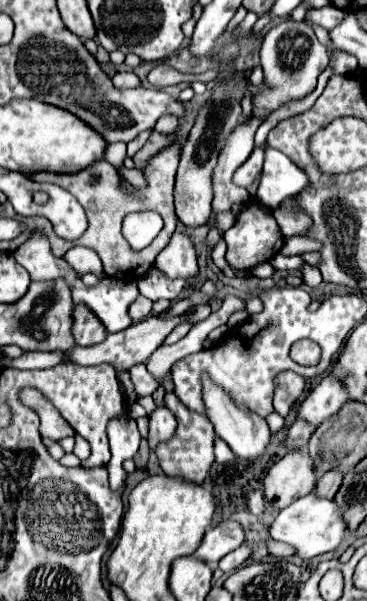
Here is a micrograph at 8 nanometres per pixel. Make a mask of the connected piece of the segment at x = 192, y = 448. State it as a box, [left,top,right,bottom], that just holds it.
[156,391,216,485]

